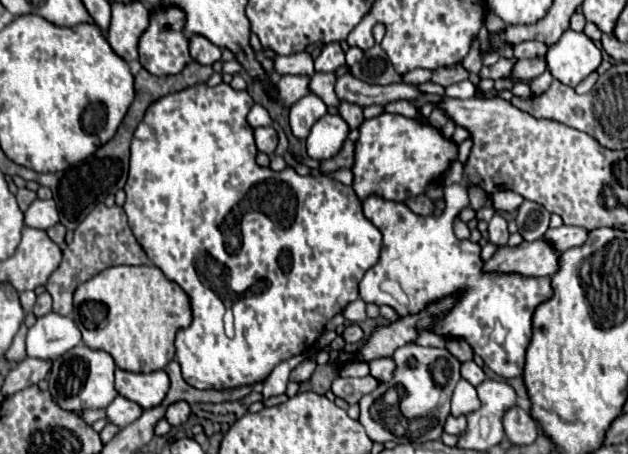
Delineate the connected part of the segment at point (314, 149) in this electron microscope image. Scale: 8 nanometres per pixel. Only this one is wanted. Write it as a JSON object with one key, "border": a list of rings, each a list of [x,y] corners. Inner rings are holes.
{"border":[[[330,113],[324,115],[322,119],[316,121],[306,139],[308,155],[316,161],[332,159],[342,149],[348,133],[350,127],[340,115],[330,115]]]}

